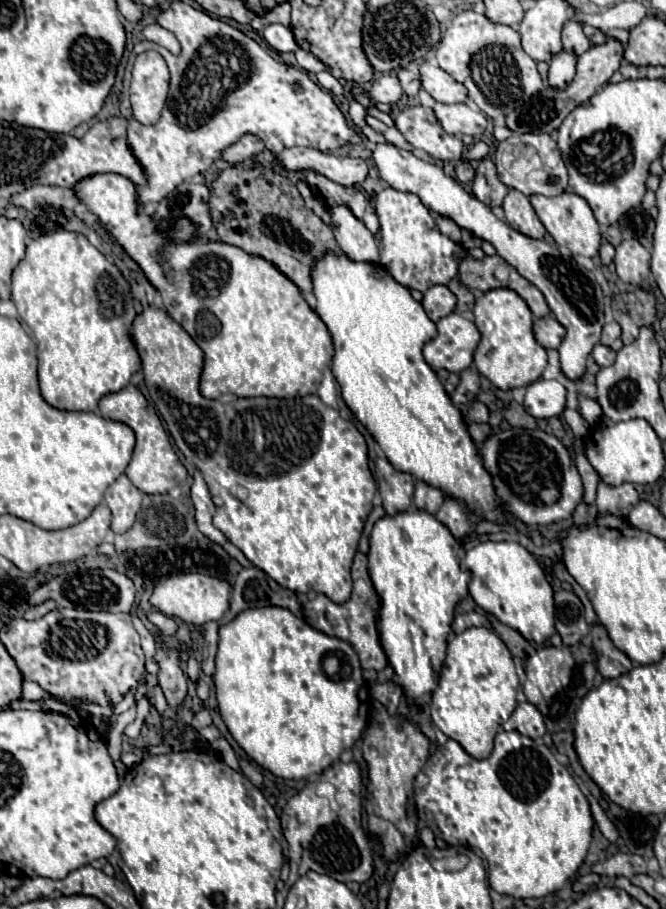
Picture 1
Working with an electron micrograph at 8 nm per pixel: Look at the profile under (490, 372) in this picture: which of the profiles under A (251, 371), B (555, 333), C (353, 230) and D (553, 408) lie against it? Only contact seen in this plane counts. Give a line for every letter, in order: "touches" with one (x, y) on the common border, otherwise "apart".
A: apart
B: touches (534, 337)
C: apart
D: touches (534, 381)

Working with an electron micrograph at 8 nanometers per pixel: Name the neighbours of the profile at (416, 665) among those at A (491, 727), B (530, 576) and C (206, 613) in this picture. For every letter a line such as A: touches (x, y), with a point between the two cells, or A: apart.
A: touches (439, 670)
B: touches (465, 571)
C: apart

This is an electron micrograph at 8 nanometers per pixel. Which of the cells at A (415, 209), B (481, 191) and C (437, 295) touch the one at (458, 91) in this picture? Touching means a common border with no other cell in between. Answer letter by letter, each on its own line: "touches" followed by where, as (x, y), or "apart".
A: apart
B: apart
C: apart

